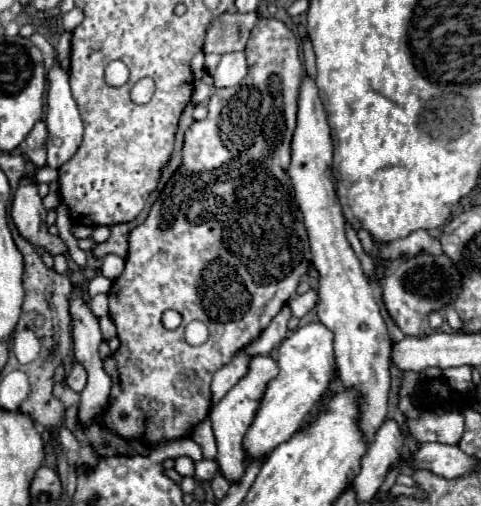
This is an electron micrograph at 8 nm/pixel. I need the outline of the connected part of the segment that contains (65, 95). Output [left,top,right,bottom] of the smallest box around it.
[45,64,83,168]

